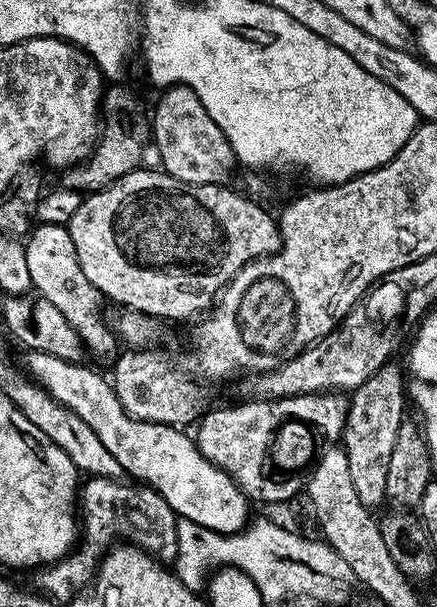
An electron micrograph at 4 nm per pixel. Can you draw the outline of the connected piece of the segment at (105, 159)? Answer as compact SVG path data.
M118 84L105 87L100 107L100 133L94 149L90 151L90 157L85 159L84 164L63 169L56 181L59 187L83 192L103 190L120 176L143 165L142 153L146 150L146 142L148 146L152 138L152 122L148 110L146 114L132 87L114 85Z

